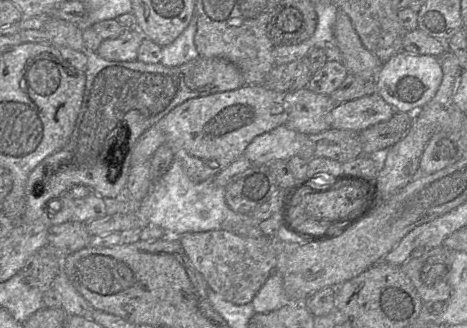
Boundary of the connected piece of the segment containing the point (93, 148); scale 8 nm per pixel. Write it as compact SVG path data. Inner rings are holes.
M45 18L43 29L50 36L50 43L58 48L69 47L85 54L86 86L81 109L68 143L59 151L45 158L30 174L26 184L26 207L21 222L32 223L43 214L44 207L53 198L67 192L85 189L102 198L121 197L131 170L129 153L138 138L156 125L165 115L185 101L214 93L238 89L245 84L240 70L224 58L198 58L176 67L159 63L135 61L109 61L86 47L81 28L69 21Z

